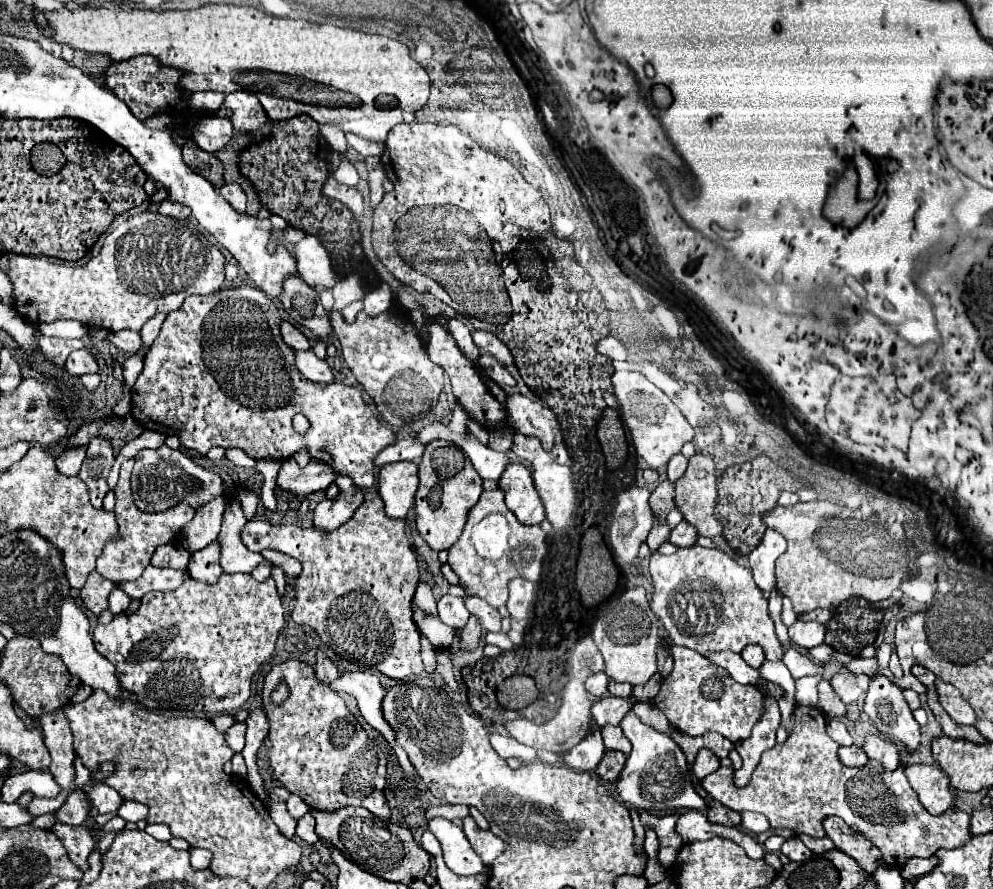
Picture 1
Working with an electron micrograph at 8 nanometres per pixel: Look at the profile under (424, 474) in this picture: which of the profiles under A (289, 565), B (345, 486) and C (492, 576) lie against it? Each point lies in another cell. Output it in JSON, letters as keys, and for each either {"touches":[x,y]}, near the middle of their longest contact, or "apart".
{"A":"apart","B":"apart","C":{"touches":[466,520]}}

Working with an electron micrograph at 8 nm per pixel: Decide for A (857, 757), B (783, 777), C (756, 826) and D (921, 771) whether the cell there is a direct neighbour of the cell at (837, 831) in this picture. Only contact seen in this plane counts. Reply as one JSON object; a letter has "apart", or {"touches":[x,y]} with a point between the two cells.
{"A":"apart","B":{"touches":[853,830]},"C":"apart","D":"apart"}

